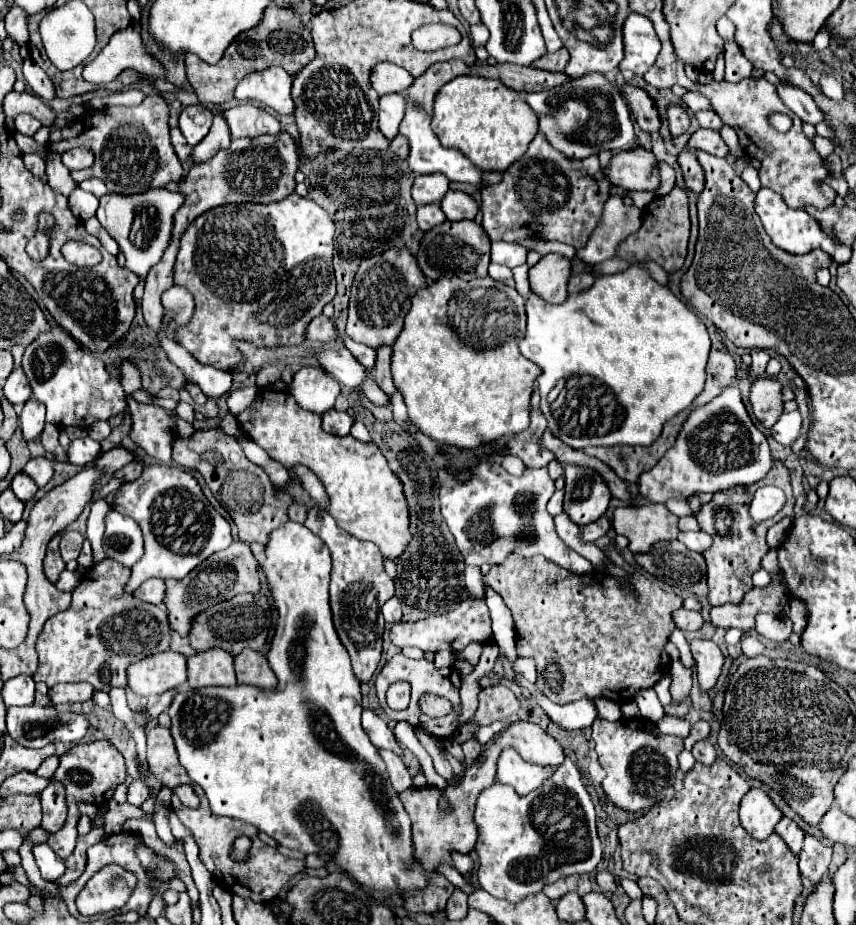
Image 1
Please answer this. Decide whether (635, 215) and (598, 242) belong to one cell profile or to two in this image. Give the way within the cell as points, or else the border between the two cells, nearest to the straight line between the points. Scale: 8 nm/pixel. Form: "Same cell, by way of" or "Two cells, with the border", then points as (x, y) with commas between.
Same cell, by way of (616, 231)

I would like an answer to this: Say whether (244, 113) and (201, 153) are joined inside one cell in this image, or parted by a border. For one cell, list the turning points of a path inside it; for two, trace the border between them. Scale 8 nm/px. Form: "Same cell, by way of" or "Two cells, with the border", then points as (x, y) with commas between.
Two cells, with the border (218, 113), (224, 118), (224, 121), (227, 122), (227, 126), (230, 130), (230, 135), (232, 136), (232, 139)

